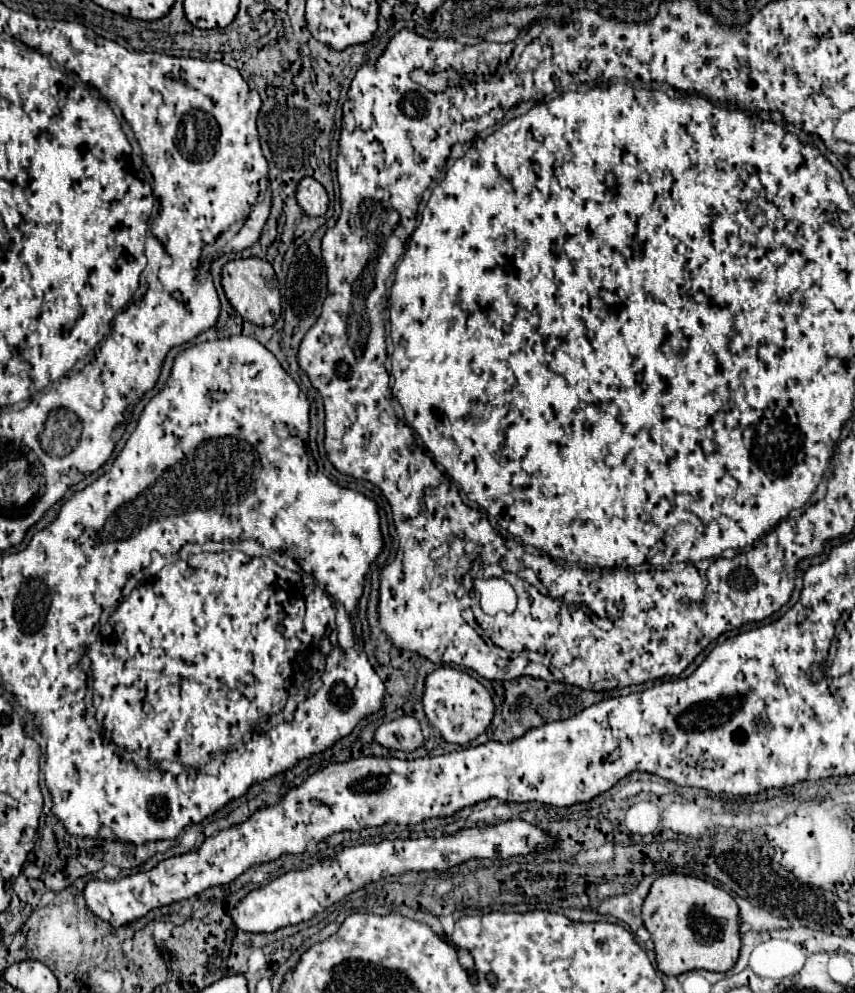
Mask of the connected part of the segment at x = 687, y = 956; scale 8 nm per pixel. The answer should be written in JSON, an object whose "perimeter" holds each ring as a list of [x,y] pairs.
{"perimeter":[[[681,874],[659,876],[645,898],[643,924],[655,944],[657,966],[667,976],[689,970],[727,972],[739,958],[739,908],[723,888],[707,880]]]}

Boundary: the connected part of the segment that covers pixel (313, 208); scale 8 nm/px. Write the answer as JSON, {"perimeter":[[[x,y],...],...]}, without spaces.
{"perimeter":[[[303,178],[297,186],[297,202],[307,216],[323,216],[329,208],[327,192],[315,178]]]}

